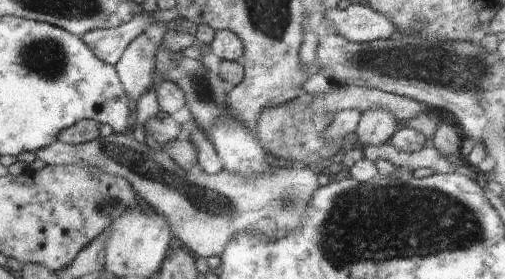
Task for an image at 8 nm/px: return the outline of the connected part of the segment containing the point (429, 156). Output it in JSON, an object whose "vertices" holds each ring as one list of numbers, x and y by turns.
{"vertices":[[389,142,381,146,367,146,361,148,364,158,371,161,386,160,395,167,405,167,407,170,417,170,418,168,429,168,434,173,447,174,455,173,456,166,453,166,435,147,423,147,417,152,405,152,396,149]]}

